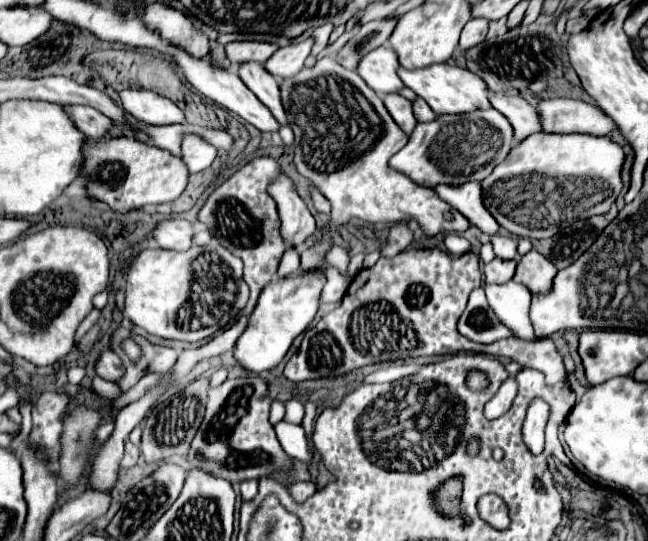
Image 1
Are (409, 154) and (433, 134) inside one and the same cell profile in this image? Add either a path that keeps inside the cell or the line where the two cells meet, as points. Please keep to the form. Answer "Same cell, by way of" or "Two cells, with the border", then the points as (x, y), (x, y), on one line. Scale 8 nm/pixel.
Same cell, by way of (422, 148)

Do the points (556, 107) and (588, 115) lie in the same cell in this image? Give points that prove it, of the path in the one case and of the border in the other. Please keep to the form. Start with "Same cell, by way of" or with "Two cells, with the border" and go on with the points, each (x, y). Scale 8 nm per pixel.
Same cell, by way of (572, 106)

